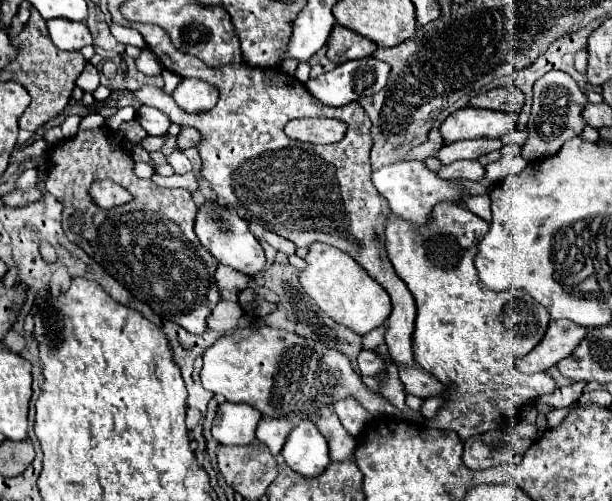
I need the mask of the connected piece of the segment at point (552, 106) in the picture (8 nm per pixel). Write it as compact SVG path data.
M551 70L543 78L539 78L533 86L533 110L529 116L529 126L527 126L527 142L523 144L523 158L529 162L545 158L547 154L553 154L561 144L573 136L579 136L585 128L585 120L581 116L583 108L587 106L587 96L585 92L577 86L577 82L561 70Z

